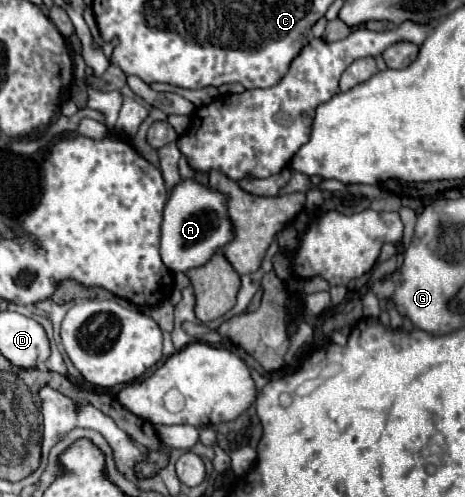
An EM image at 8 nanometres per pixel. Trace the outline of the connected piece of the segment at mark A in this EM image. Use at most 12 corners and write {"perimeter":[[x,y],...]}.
{"perimeter":[[181,181],[165,205],[161,259],[187,271],[231,239],[223,195]]}

